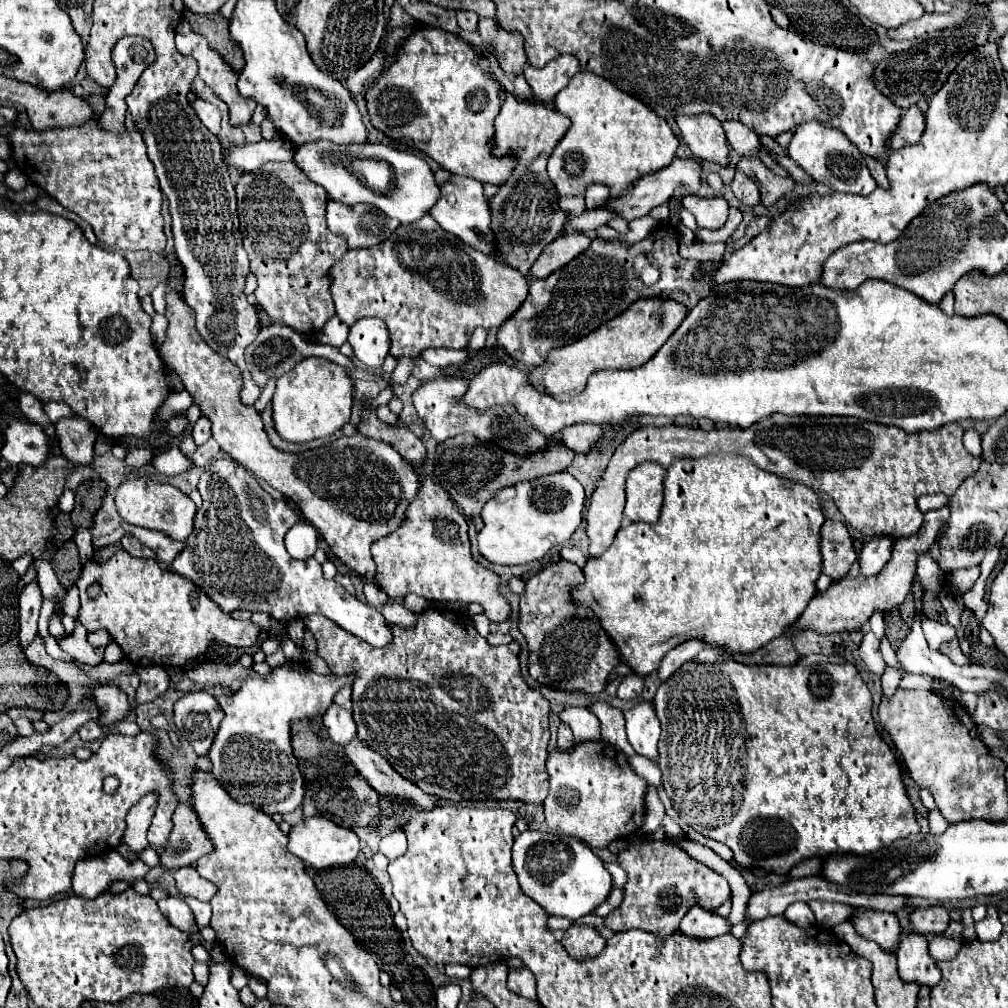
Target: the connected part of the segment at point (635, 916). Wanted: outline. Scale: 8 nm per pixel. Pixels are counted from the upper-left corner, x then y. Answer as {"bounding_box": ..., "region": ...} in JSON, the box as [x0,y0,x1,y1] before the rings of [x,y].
{"bounding_box":[604,840,730,940],"region":[[[664,840],[632,842],[626,850],[618,852],[618,864],[626,870],[628,880],[624,884],[622,904],[604,918],[604,926],[612,932],[638,928],[664,940],[678,930],[680,920],[692,906],[716,910],[730,898],[730,888],[724,876]]]}

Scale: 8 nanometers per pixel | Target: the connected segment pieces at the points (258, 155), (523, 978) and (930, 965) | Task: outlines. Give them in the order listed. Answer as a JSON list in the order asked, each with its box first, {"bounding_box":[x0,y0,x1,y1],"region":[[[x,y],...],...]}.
[{"bounding_box":[224,138,292,172],"region":[[[282,138],[262,140],[256,144],[244,144],[244,146],[230,146],[224,150],[226,162],[232,166],[238,166],[242,172],[254,172],[266,162],[276,160],[292,160],[292,144]]]},{"bounding_box":[508,968,536,1000],"region":[[[528,968],[510,970],[508,972],[508,990],[522,998],[534,998],[536,1000],[536,980],[534,974]]]},{"bounding_box":[898,934,940,986],"region":[[[906,934],[898,948],[898,972],[904,982],[916,982],[918,986],[936,986],[940,982],[940,970],[936,960],[928,956],[928,940],[920,934]]]}]

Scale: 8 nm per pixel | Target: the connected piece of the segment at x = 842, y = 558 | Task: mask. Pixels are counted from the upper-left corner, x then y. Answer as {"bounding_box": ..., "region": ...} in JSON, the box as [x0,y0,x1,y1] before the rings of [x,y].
{"bounding_box":[820,520,858,580],"region":[[[826,520],[820,530],[820,552],[822,552],[822,574],[838,580],[848,574],[850,566],[858,560],[852,538],[844,522]]]}

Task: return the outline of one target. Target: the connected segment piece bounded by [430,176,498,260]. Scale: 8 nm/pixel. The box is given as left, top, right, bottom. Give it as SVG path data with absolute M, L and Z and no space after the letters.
M450 176L450 180L446 184L440 184L440 198L436 202L436 206L432 206L430 216L450 234L458 236L462 242L474 246L476 250L482 250L484 254L492 256L494 260L498 260L494 248L492 248L492 240L490 240L490 210L488 210L488 200L482 194L482 184L474 178L466 178L466 176Z

